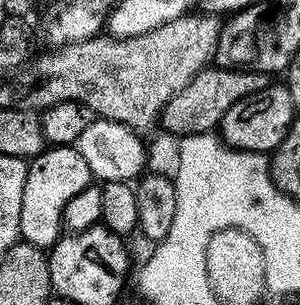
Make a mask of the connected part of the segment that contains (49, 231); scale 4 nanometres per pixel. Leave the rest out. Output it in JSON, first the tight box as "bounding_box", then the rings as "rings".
{"bounding_box":[19,145,91,248],"rings":[[[76,145],[49,146],[28,163],[27,180],[23,184],[23,204],[19,208],[20,237],[33,246],[52,248],[62,237],[61,221],[67,200],[91,185],[87,160],[79,156]]]}

